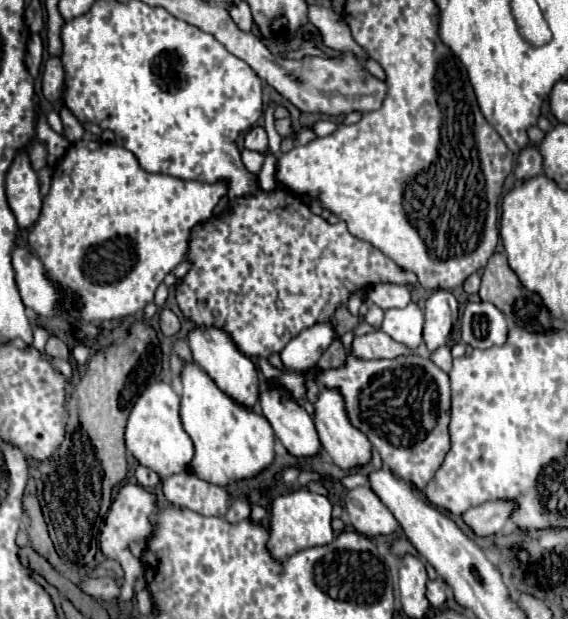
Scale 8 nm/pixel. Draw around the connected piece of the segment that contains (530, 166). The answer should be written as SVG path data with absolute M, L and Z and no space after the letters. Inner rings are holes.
M535 146L525 148L517 156L517 166L515 166L515 180L517 180L517 184L539 176L541 174L541 166L543 166L543 158L541 158L539 150Z

